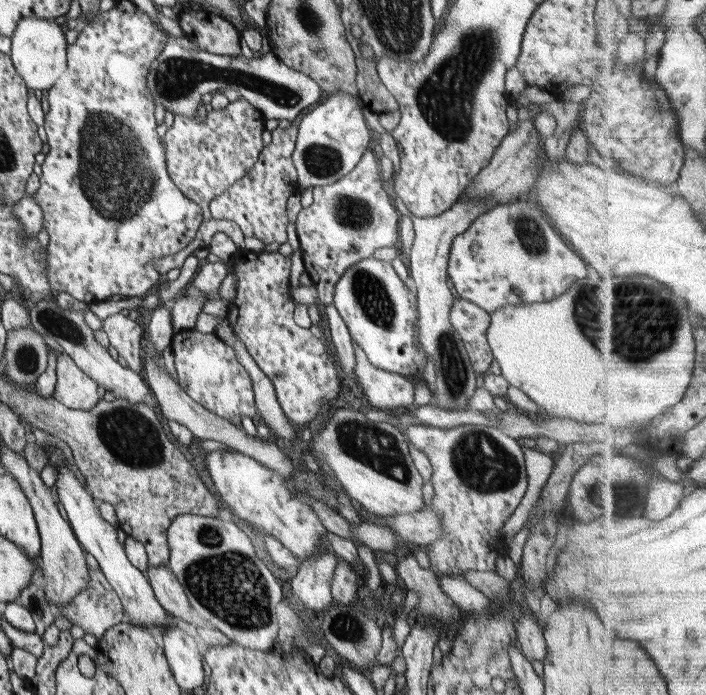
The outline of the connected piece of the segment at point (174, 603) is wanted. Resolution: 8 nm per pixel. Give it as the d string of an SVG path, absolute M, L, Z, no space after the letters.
M166 565L147 568L148 580L153 588L153 595L158 603L176 618L187 623L192 623L192 608L184 594L182 585L178 582L175 574Z

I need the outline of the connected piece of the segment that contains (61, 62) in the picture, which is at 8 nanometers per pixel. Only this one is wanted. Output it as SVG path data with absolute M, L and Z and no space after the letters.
M28 17L19 20L11 36L10 56L18 74L24 79L31 92L50 90L65 72L67 67L67 48L65 32L55 19Z

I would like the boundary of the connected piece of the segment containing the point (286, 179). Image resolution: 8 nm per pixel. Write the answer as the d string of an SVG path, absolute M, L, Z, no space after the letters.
M276 128L272 133L272 141L260 152L256 164L246 172L244 178L236 181L228 191L212 199L209 204L211 215L218 220L232 220L238 224L244 236L259 238L265 244L277 242L284 244L288 240L286 226L286 202L290 196L300 194L296 178L296 167L292 162L292 154L296 145L298 128Z

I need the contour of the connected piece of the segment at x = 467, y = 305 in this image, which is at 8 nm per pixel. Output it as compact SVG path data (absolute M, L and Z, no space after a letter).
M453 296L450 322L464 341L473 369L485 375L495 358L487 339L490 314L469 300Z

